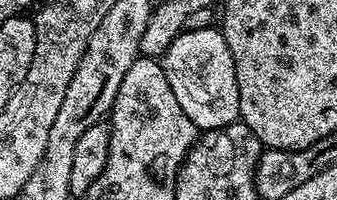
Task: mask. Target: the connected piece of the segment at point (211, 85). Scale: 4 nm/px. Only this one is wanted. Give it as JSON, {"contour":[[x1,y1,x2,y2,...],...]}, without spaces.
{"contour":[[214,26,200,28,199,30,183,29,162,54,160,61,164,68,164,76,168,76,168,84,172,84,172,92,180,108,184,108,184,116,196,124,199,131,219,130,239,121,240,92,236,88,236,68,232,60,232,52,224,40,221,29]]}

